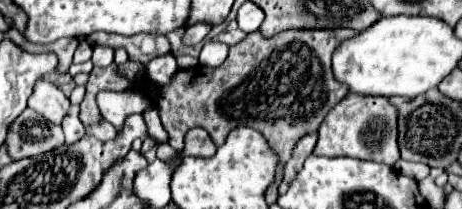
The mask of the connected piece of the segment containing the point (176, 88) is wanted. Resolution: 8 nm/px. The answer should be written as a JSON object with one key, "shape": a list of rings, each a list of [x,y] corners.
{"shape":[[[325,29],[283,31],[273,39],[265,39],[255,31],[229,49],[229,57],[221,67],[213,69],[197,65],[191,69],[179,69],[169,85],[153,83],[147,77],[131,81],[119,73],[117,63],[111,63],[109,67],[93,67],[79,119],[83,125],[97,125],[103,121],[95,103],[95,95],[99,91],[135,89],[155,101],[161,123],[169,135],[167,143],[175,151],[183,149],[183,137],[193,127],[203,127],[211,135],[213,143],[221,147],[235,127],[245,125],[257,129],[267,139],[283,167],[283,163],[289,161],[297,139],[309,131],[317,131],[329,109],[349,93],[349,87],[333,77],[331,57],[345,39],[355,35],[357,31],[353,29]]]}

